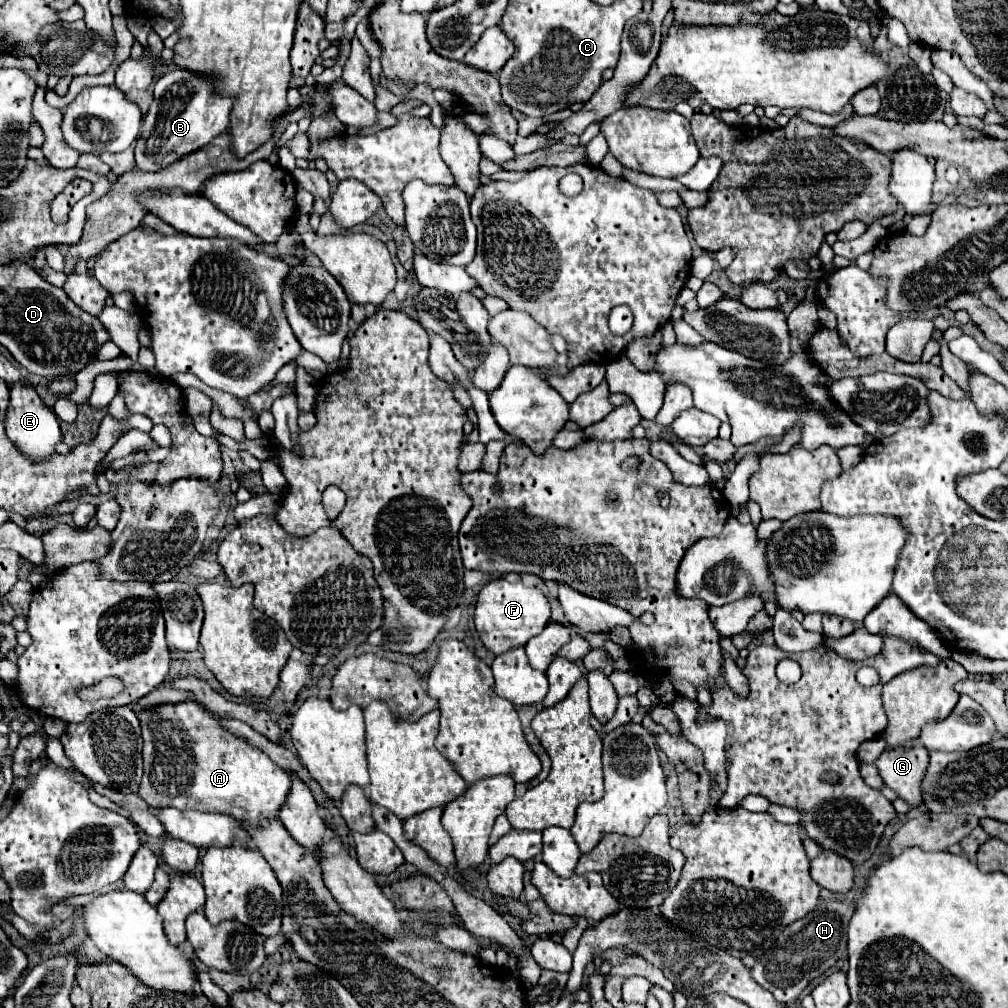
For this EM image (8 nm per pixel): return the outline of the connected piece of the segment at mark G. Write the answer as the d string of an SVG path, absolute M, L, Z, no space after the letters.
M920 740L900 746L886 746L876 768L888 788L892 788L910 806L922 806L920 784L928 768L928 750Z

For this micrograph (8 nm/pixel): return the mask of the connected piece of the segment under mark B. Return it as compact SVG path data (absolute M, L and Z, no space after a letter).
M182 68L170 70L154 86L154 100L146 112L140 140L134 148L136 166L144 172L158 172L182 156L204 148L228 128L232 104L234 98L214 94L212 82L208 78Z

